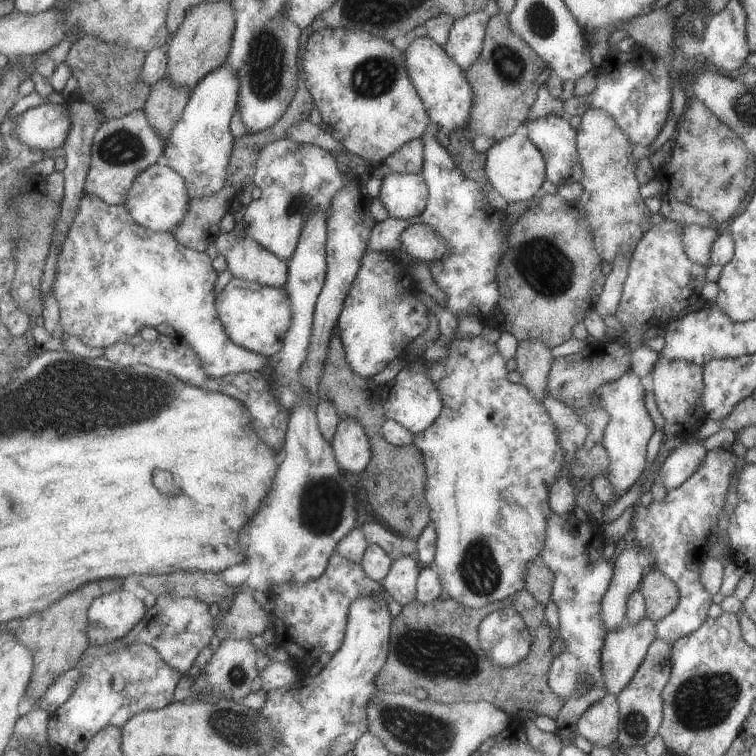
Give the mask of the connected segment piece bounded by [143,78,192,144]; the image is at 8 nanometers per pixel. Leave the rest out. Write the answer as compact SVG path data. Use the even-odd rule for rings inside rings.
M169 78L152 86L152 95L143 109L166 144L174 126L183 118L191 96L187 87L176 87Z

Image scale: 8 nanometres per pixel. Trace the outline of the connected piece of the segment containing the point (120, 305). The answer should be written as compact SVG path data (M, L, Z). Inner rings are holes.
M86 192L61 248L52 293L61 307L62 327L86 346L105 350L111 345L127 342L146 327L168 324L197 351L210 377L263 372L268 368L269 357L237 344L225 330L215 294L219 271L209 254L183 246L172 232L140 225L127 205L112 205L96 194Z

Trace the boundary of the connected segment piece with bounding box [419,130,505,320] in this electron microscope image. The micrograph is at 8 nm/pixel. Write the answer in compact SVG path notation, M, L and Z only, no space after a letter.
M425 130L424 133L424 137L420 138L421 143L424 144L424 165L420 174L428 186L428 201L427 208L419 216L419 220L425 226L432 227L433 232L439 234L449 246L449 250L445 252L445 258L441 258L439 262L427 262L427 269L436 286L444 294L443 308L451 312L455 320L462 313L474 315L480 320L492 313L495 314L497 310L499 290L495 280L495 270L503 252L504 236L500 228L505 212L499 212L489 204L487 196L478 184L464 175L464 172L453 163L452 156L439 145L431 130Z

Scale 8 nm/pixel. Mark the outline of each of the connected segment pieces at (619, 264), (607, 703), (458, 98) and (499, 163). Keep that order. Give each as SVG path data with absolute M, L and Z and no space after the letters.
M617 256L617 258L613 260L613 269L611 273L605 277L601 293L594 307L595 312L597 312L601 318L614 316L615 312L617 312L617 304L619 304L621 298L622 285L625 281L629 262L629 258L625 258L625 256Z
M606 693L599 702L591 704L575 722L578 735L592 746L611 746L617 736L619 710L616 696Z
M417 37L410 41L405 51L408 55L409 76L427 110L428 118L449 132L463 130L469 124L474 105L472 84L468 82L464 71L453 62L444 47L440 47L427 37Z
M522 131L497 141L484 153L485 175L493 189L507 203L527 201L541 192L545 164L539 150L526 138Z

